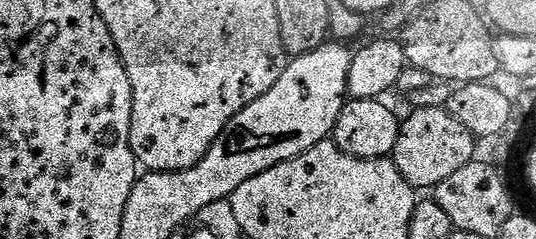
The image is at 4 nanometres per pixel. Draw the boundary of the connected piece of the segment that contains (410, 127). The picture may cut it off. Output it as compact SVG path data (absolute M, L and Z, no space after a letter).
M446 107L419 108L411 112L399 125L399 137L393 153L393 159L397 170L401 170L403 177L410 182L416 190L434 190L445 178L461 170L461 166L470 164L476 159L475 144L477 137L472 132L465 130L453 114L449 114Z

